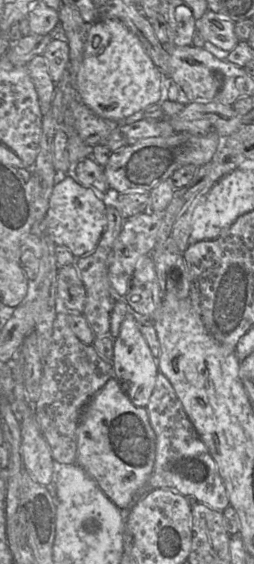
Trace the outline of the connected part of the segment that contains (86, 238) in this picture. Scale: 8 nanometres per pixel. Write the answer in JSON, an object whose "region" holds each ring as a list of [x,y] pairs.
{"region":[[[70,176],[55,184],[46,215],[47,231],[54,243],[67,247],[76,258],[93,252],[106,228],[108,200],[108,195],[100,195]]]}

